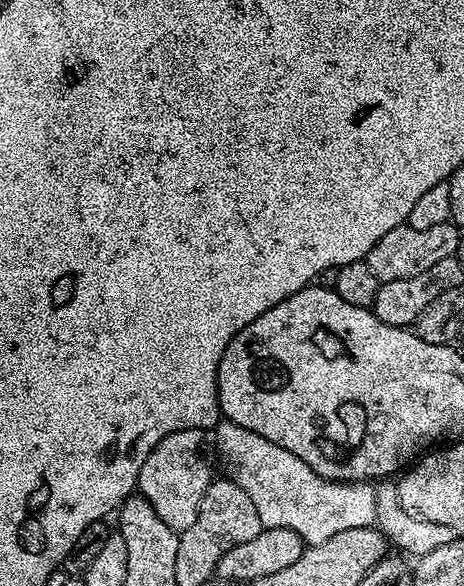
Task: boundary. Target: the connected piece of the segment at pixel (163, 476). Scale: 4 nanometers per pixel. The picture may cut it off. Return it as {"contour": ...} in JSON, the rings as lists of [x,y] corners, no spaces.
{"contour":[[[175,430],[170,432],[146,456],[146,464],[142,464],[142,472],[138,472],[139,497],[146,499],[150,508],[158,512],[158,520],[177,532],[190,528],[198,517],[198,504],[202,504],[202,496],[206,496],[206,488],[213,481],[214,474],[208,471],[204,463],[204,454],[200,449],[204,446],[205,435],[200,430]]]}

